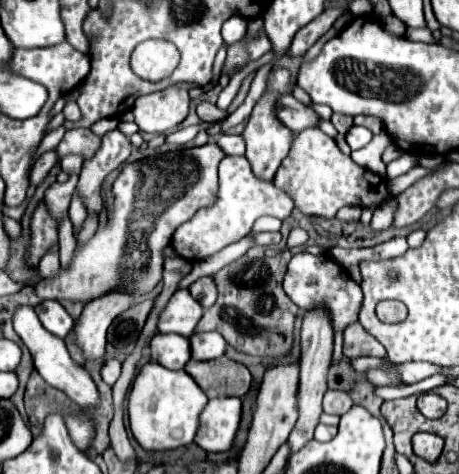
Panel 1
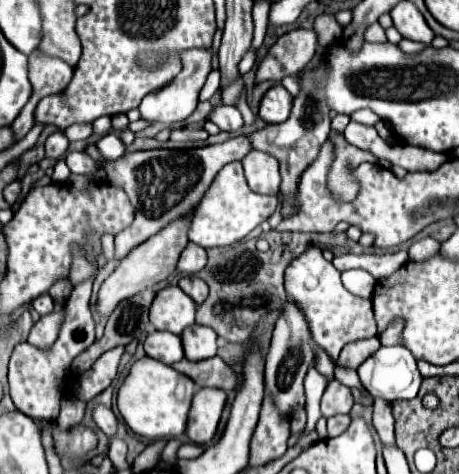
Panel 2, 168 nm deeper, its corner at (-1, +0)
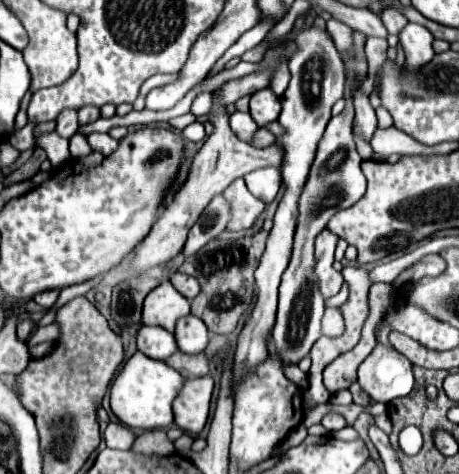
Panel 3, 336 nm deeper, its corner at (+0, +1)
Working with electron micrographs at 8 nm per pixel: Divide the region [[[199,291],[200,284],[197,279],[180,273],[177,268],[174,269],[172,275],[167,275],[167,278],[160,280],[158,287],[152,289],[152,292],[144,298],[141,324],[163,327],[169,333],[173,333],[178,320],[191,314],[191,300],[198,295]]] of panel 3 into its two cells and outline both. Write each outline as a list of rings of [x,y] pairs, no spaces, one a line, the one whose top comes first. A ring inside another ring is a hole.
[[[177,268],[174,269],[174,273],[172,273],[172,275],[167,275],[167,278],[170,280],[173,287],[175,287],[181,295],[184,295],[186,299],[194,299],[200,291],[200,284],[198,284],[198,280],[191,275],[180,273]]]
[[[164,278],[144,298],[141,324],[163,327],[173,333],[178,320],[188,314],[191,314],[191,300],[181,295],[168,278]]]

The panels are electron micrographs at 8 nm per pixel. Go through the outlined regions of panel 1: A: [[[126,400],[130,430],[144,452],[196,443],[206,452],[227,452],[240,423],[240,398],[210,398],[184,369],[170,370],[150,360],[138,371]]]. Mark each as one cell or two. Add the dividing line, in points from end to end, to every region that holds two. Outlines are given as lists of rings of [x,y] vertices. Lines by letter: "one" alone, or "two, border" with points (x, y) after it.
A: two, border (209, 399), (198, 416), (197, 430), (193, 442)

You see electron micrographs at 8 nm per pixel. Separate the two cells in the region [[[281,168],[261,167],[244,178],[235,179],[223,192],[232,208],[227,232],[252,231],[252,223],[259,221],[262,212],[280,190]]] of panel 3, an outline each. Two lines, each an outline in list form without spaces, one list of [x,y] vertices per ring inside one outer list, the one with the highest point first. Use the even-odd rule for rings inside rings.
[[[261,167],[244,175],[243,181],[252,195],[269,204],[280,190],[282,182],[281,168]]]
[[[243,178],[235,179],[223,192],[232,208],[231,221],[228,222],[227,232],[252,231],[252,223],[259,221],[267,204],[250,193]]]

